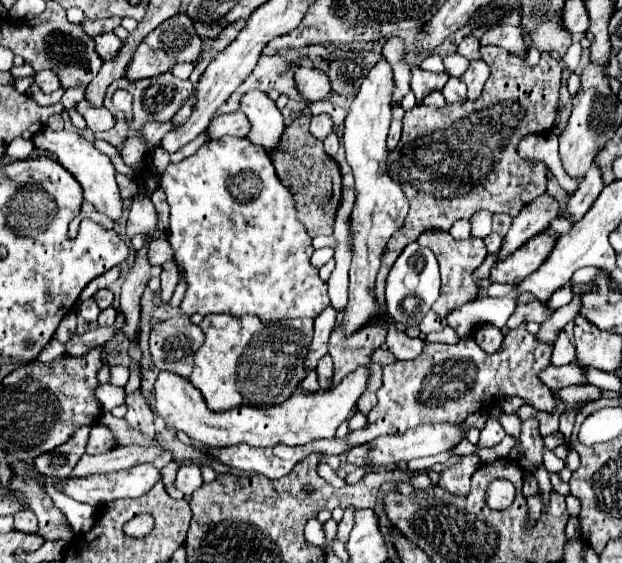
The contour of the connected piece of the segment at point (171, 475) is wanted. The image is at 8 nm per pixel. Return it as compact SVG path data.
M169 462L165 468L163 468L163 486L165 486L165 492L171 496L171 498L183 498L183 492L179 492L175 488L175 462Z

